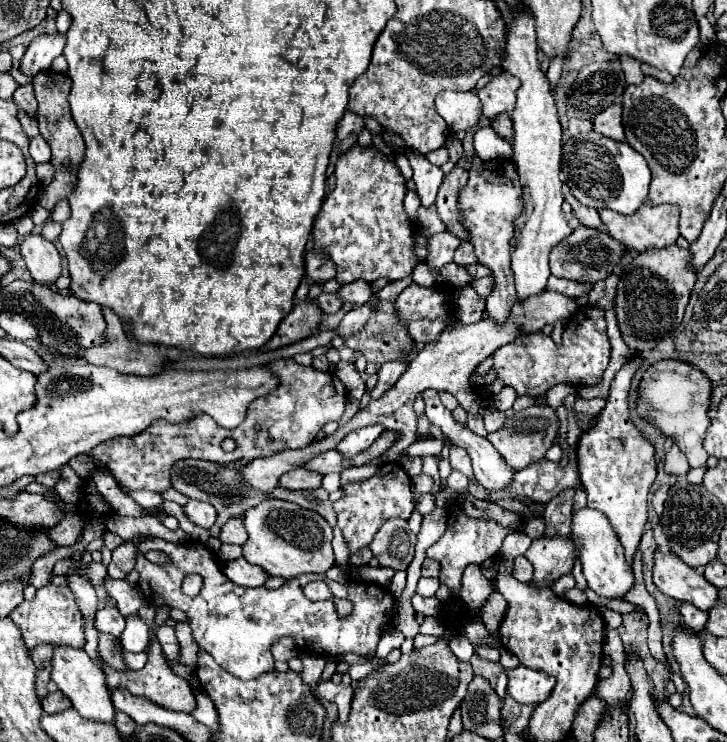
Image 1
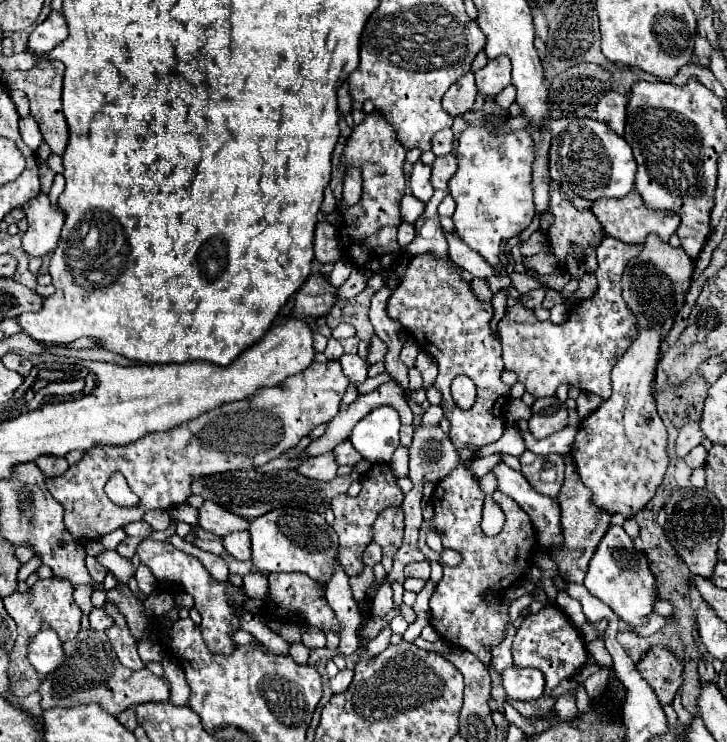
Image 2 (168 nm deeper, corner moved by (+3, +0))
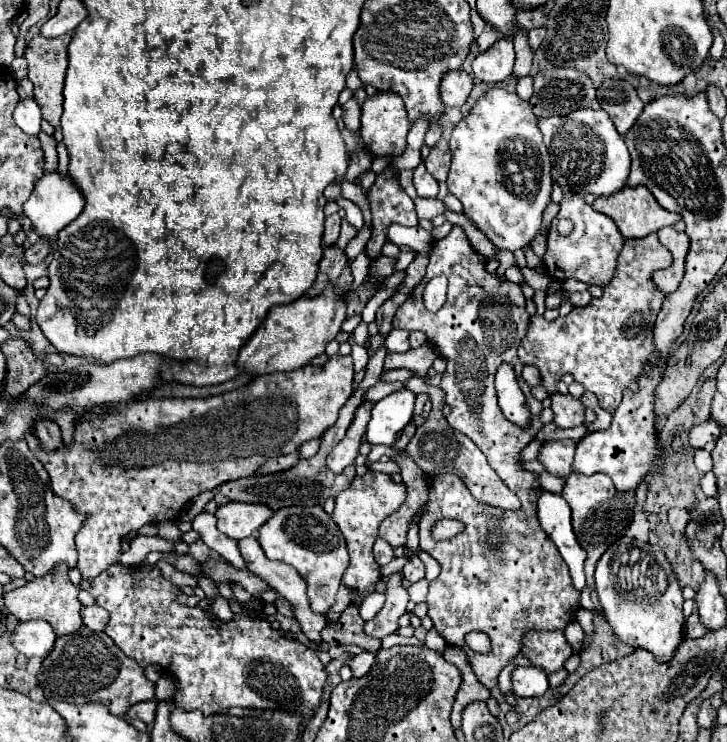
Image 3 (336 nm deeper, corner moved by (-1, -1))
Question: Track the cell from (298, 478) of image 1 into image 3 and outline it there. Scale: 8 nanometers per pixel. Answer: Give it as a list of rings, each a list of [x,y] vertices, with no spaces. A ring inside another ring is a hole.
[[[365,401],[357,407],[355,417],[353,417],[343,441],[337,443],[337,447],[329,453],[327,467],[333,473],[341,473],[359,455],[359,445],[361,445],[361,439],[365,435],[365,429],[367,429],[367,423],[369,423],[369,417],[371,417],[371,407],[373,407],[373,403],[369,403],[369,401]]]

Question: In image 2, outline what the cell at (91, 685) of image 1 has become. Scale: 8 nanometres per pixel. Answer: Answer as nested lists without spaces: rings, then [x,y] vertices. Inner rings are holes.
[[[41,630],[31,638],[29,662],[41,674],[51,674],[65,662],[65,652],[59,636],[53,630]]]

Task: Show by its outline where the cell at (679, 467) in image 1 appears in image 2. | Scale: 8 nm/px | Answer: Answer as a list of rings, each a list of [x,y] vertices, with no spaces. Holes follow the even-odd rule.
[[[687,424],[681,428],[677,440],[675,440],[675,454],[677,458],[683,458],[691,448],[695,448],[697,444],[701,444],[703,440],[703,432],[697,424]]]

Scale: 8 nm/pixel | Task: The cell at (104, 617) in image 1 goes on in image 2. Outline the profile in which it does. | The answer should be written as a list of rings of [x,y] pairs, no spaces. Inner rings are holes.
[[[93,608],[89,614],[89,624],[93,630],[107,630],[113,626],[113,618],[103,608]]]

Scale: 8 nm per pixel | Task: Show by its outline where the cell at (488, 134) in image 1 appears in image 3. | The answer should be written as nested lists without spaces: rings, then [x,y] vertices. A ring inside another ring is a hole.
[[[577,109],[565,117],[541,119],[539,129],[551,155],[553,181],[557,181],[565,193],[575,191],[579,195],[593,193],[603,197],[625,187],[631,157],[623,137],[603,109]]]

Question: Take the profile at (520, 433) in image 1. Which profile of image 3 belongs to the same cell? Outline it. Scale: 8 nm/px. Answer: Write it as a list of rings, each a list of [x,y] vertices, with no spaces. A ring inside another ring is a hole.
[[[561,393],[551,395],[551,409],[555,413],[555,419],[553,419],[555,425],[559,425],[563,429],[583,425],[585,407],[573,395],[561,395]]]

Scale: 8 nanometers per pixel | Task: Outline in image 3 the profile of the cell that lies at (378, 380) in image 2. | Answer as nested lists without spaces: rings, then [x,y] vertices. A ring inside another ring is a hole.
[[[395,369],[395,371],[385,371],[381,381],[401,381],[401,383],[405,383],[411,377],[415,377],[415,373],[409,371],[409,369]]]

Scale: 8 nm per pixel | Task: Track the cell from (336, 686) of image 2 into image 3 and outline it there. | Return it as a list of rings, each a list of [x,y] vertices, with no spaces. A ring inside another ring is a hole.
[[[361,651],[359,655],[355,655],[353,661],[349,663],[349,667],[353,669],[353,677],[365,675],[371,669],[373,661],[375,661],[375,653],[371,653],[371,651]]]

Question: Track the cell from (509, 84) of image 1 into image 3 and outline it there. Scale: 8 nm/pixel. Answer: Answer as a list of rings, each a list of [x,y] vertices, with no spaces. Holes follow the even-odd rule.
[[[499,39],[473,59],[473,73],[483,83],[501,83],[513,73],[515,51],[511,39]]]

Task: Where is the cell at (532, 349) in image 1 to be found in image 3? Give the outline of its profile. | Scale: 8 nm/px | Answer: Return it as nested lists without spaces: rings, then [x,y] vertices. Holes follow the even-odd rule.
[[[649,233],[643,239],[627,239],[625,247],[621,249],[617,273],[609,285],[603,287],[603,297],[591,299],[587,307],[575,307],[567,317],[559,317],[555,321],[547,321],[543,315],[533,315],[529,321],[529,331],[525,339],[519,345],[519,357],[525,365],[537,365],[541,371],[541,385],[553,395],[557,381],[563,377],[563,373],[571,373],[575,381],[579,381],[587,391],[595,393],[599,399],[599,405],[613,413],[617,405],[621,403],[623,391],[631,389],[637,391],[639,377],[647,373],[651,367],[657,365],[659,351],[653,343],[653,321],[657,313],[661,311],[663,293],[653,283],[651,275],[657,269],[669,267],[673,261],[671,253],[659,243],[657,233]]]

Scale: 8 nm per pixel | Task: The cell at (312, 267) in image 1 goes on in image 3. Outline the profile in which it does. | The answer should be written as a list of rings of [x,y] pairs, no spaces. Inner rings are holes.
[[[333,213],[331,217],[325,219],[325,231],[323,231],[323,243],[325,243],[325,245],[335,245],[335,243],[337,243],[339,223],[341,223],[339,213]]]

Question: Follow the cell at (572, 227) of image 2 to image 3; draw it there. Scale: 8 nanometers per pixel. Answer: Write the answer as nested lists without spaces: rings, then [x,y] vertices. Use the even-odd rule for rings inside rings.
[[[567,191],[561,201],[561,211],[553,219],[551,231],[547,235],[547,249],[543,255],[545,271],[555,281],[565,281],[569,277],[575,277],[587,285],[599,285],[605,287],[617,269],[617,257],[621,253],[621,247],[625,245],[625,237],[613,225],[613,219],[597,213],[591,205],[587,205],[577,193]],[[569,219],[573,221],[573,231],[569,235],[559,235],[557,221]]]

